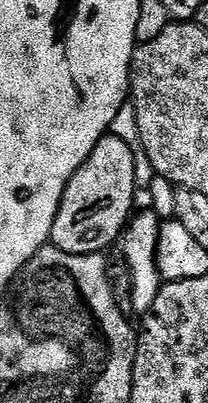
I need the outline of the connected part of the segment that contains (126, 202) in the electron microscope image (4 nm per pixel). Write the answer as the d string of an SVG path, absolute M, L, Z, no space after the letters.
M105 136L90 152L90 156L74 172L70 184L60 201L58 216L54 220L51 245L67 254L98 254L107 246L117 245L134 211L134 156L132 149L122 140Z

